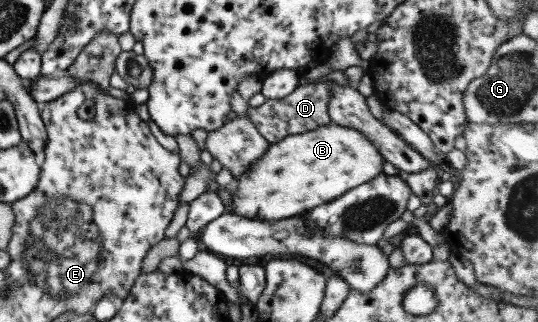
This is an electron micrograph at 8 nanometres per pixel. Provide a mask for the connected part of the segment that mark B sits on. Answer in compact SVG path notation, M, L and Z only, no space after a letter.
M329 121L326 126L320 126L316 130L287 134L276 143L269 144L262 156L248 165L248 171L236 177L229 187L230 208L226 212L248 220L264 220L270 224L274 220L300 216L311 208L337 199L350 188L357 187L373 179L378 173L382 173L382 161L384 158L380 156L378 148L374 148L374 144L366 140L362 132L350 126L346 127Z

